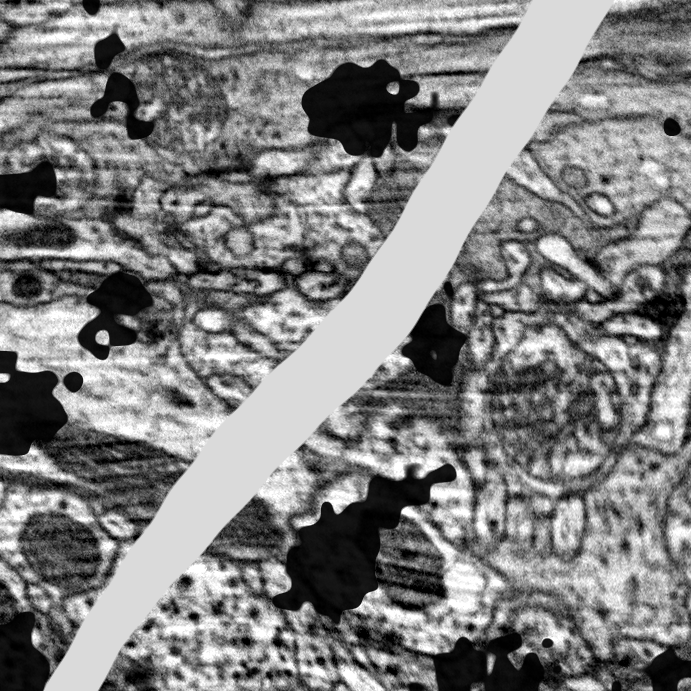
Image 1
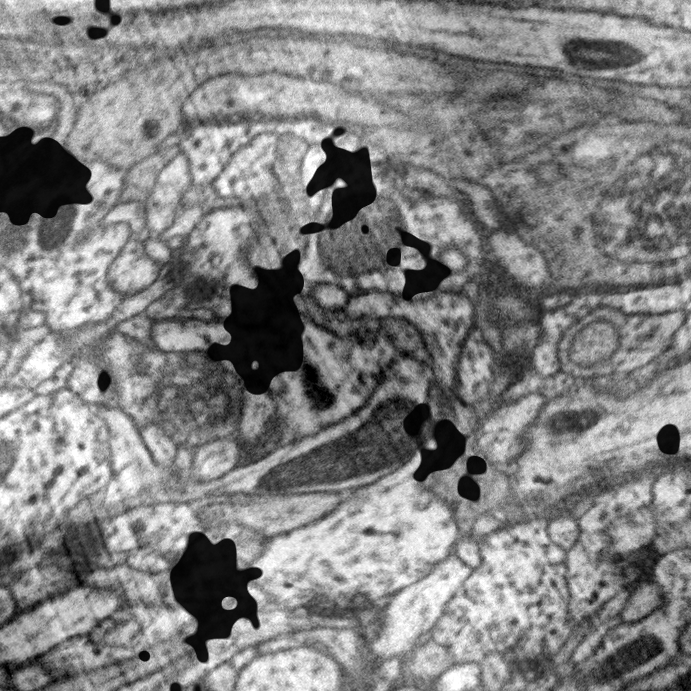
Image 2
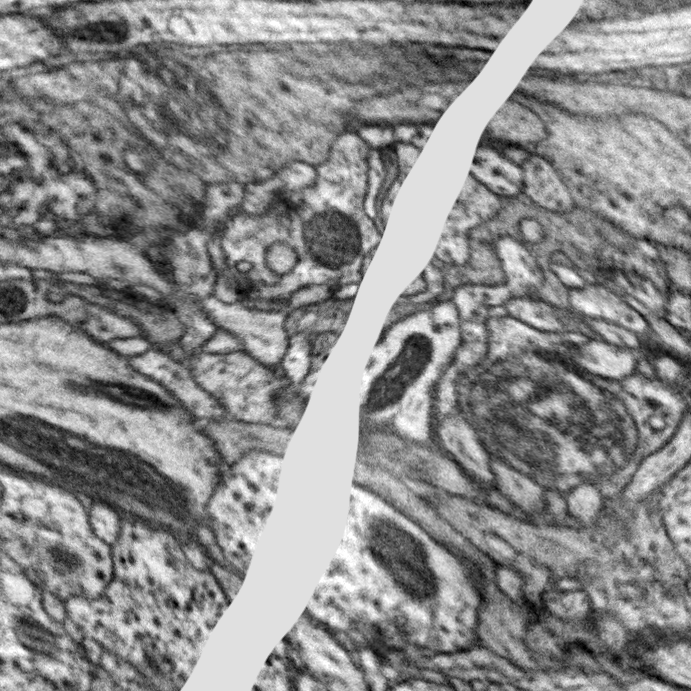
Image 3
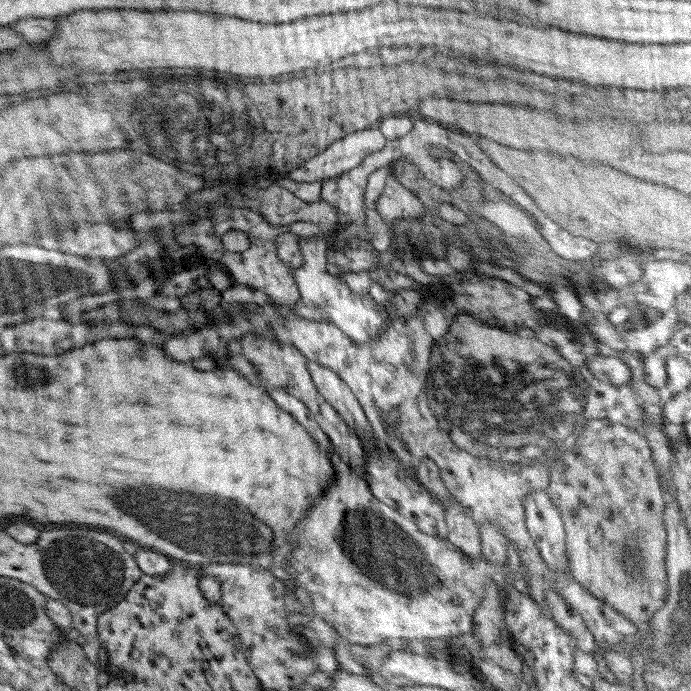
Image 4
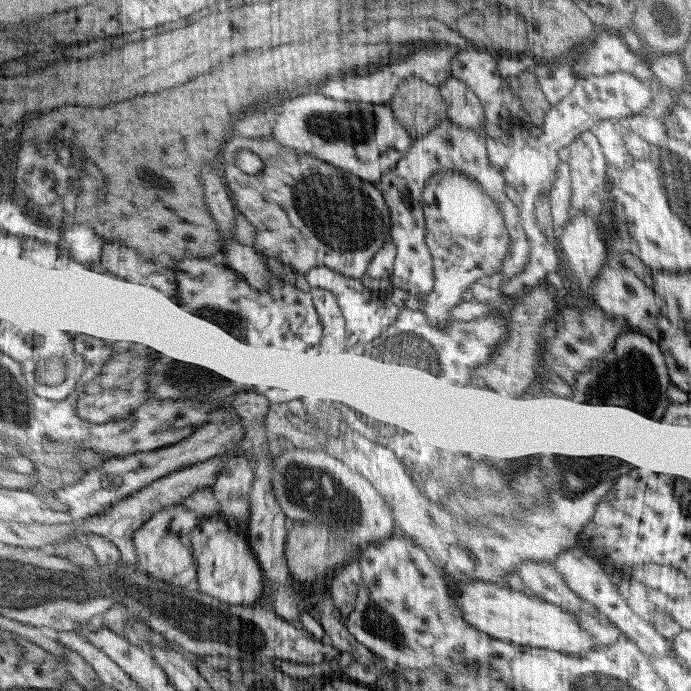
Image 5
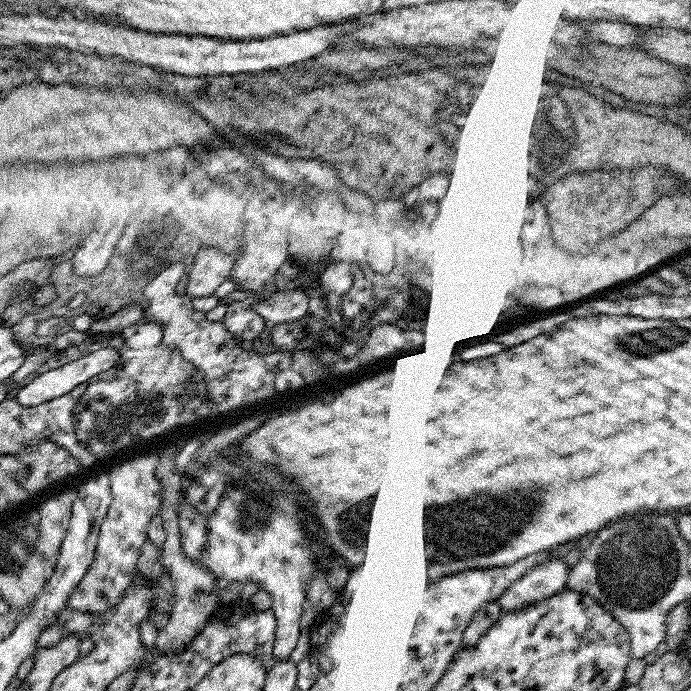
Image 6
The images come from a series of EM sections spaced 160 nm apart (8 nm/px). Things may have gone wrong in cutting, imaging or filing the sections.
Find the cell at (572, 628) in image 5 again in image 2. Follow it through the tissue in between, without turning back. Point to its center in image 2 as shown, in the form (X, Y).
(78, 611)

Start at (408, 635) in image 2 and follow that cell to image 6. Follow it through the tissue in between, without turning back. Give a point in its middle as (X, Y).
(281, 682)

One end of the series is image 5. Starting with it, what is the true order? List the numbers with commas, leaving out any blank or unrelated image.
5, 2, 3, 1, 4, 6

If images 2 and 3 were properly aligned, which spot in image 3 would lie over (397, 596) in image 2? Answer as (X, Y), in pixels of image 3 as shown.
(324, 617)

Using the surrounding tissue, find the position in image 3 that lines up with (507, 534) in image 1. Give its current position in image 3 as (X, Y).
(505, 523)

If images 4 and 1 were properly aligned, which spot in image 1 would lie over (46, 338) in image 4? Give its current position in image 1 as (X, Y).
(22, 284)

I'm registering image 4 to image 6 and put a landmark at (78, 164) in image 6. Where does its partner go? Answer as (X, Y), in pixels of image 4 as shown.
(621, 180)

